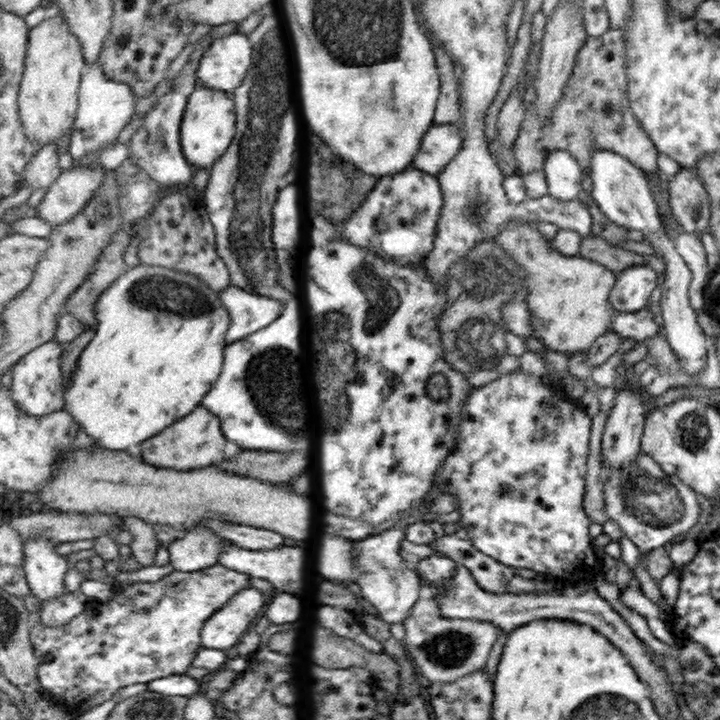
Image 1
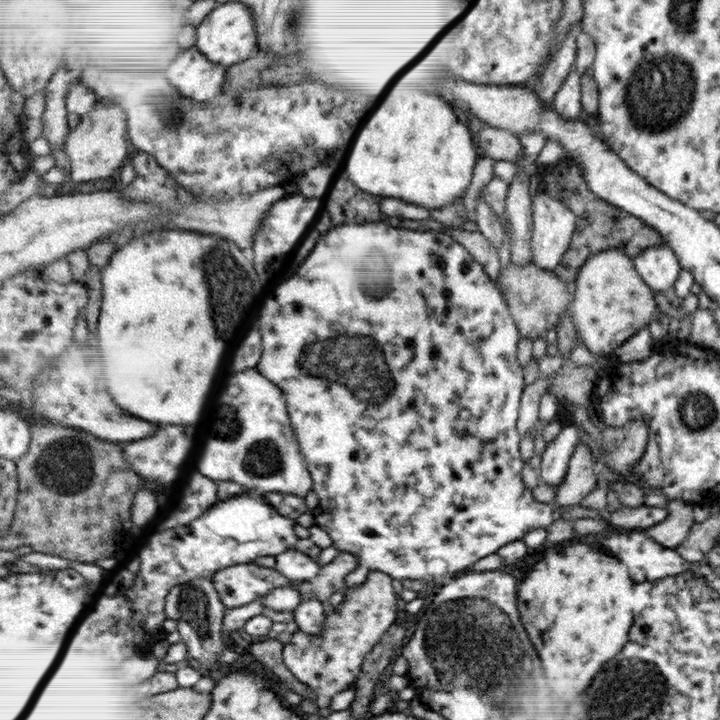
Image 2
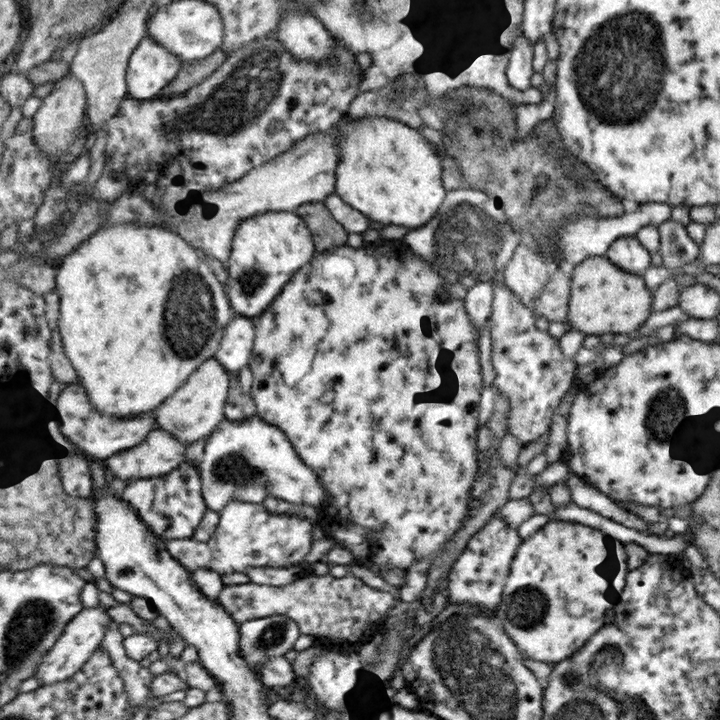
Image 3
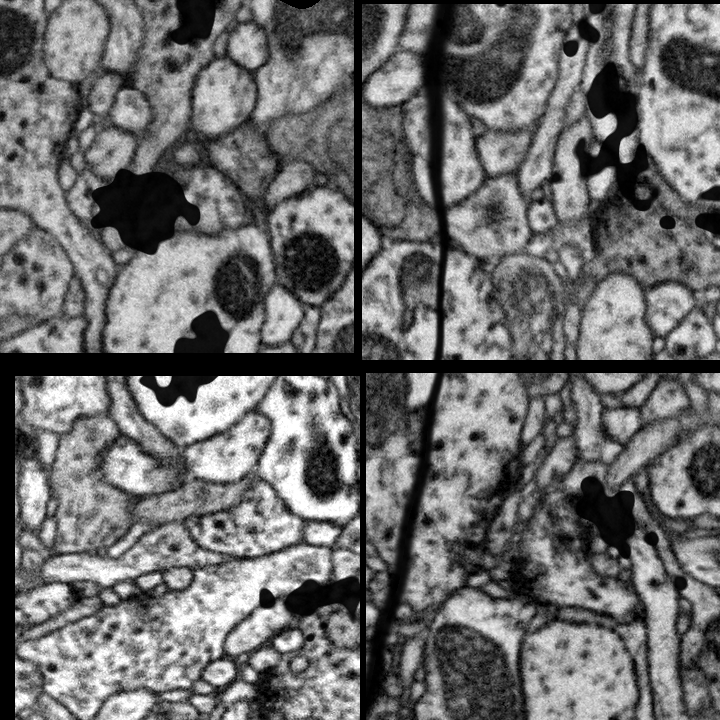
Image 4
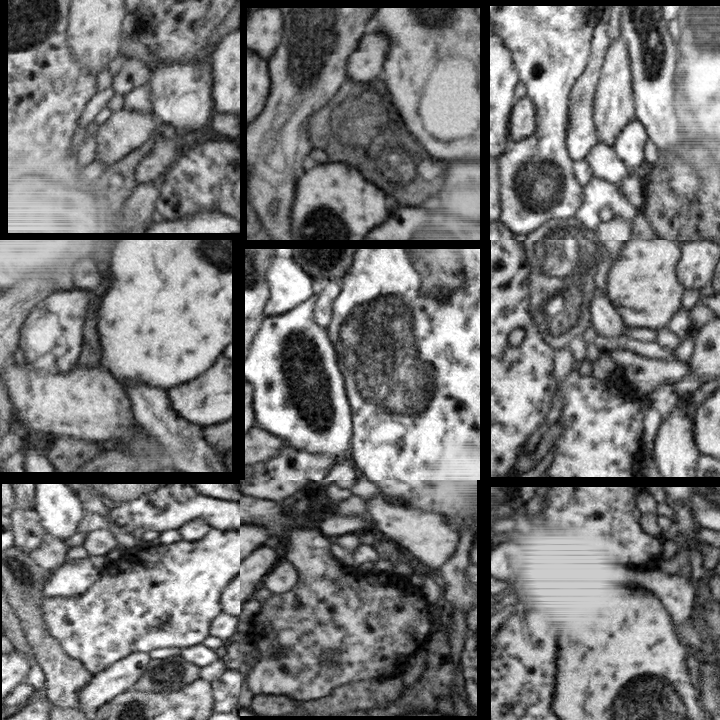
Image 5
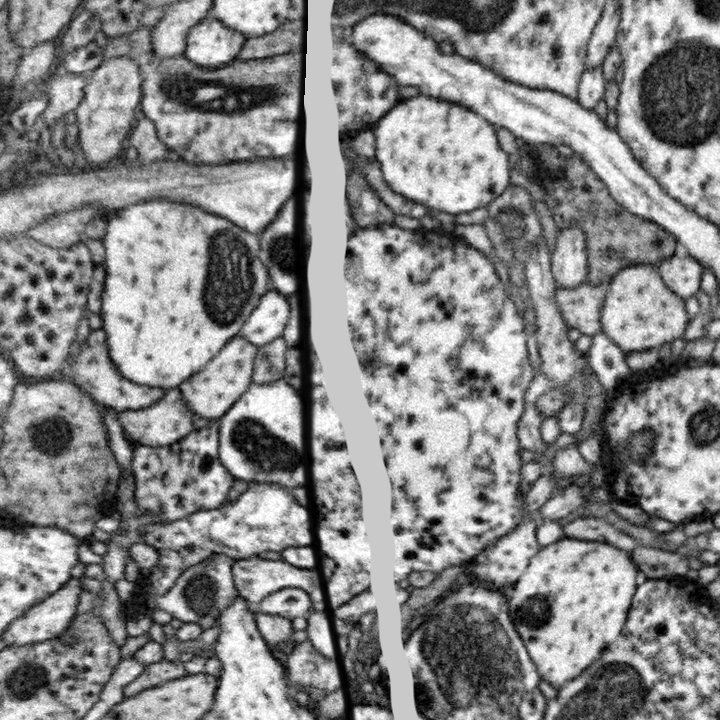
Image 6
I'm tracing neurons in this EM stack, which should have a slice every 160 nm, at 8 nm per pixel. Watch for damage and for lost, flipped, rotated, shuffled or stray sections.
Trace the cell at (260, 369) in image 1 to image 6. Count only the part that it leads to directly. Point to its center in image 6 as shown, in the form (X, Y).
(271, 437)

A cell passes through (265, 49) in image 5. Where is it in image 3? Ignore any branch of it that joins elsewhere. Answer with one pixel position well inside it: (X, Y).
(193, 29)

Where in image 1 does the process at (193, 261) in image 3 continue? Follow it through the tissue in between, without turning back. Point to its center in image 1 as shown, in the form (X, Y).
(161, 342)

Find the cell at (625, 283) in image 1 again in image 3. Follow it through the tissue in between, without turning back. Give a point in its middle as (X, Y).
(627, 254)

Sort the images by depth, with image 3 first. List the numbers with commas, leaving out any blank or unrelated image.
3, 6, 2, 4, 5, 1

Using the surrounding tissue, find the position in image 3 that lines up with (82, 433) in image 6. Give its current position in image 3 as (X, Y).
(58, 481)

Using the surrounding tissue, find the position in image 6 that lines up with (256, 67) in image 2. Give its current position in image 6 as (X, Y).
(271, 48)

